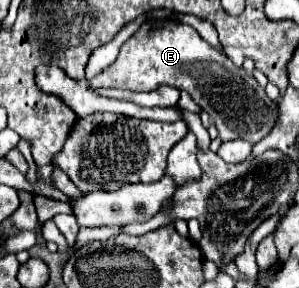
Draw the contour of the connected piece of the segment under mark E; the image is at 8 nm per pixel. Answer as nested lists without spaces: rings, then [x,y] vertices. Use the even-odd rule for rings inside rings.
[[[176,19],[144,21],[122,45],[116,63],[88,83],[94,91],[100,87],[154,91],[164,83],[184,89],[204,111],[208,111],[222,141],[240,137],[254,145],[264,139],[278,121],[278,103],[266,95],[264,87],[260,87],[258,81],[242,67],[236,67],[222,51],[210,47],[198,31]]]

